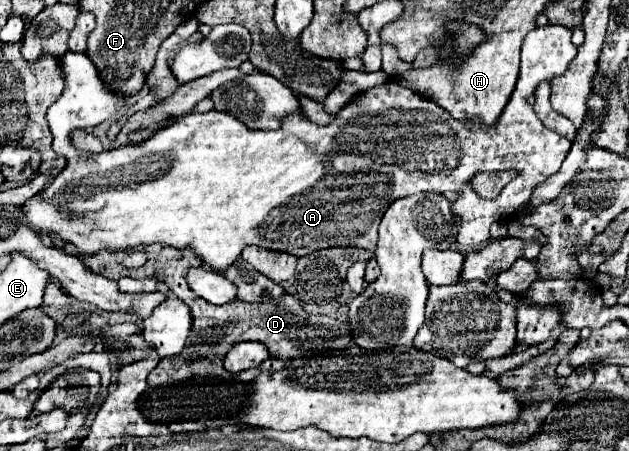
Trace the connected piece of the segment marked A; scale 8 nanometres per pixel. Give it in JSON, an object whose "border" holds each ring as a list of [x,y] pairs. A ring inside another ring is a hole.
{"border":[[[548,24],[546,26],[538,26],[533,31],[529,32],[525,43],[523,43],[523,49],[521,49],[521,73],[519,73],[519,81],[515,85],[515,91],[507,103],[507,107],[503,109],[503,115],[499,115],[499,119],[491,125],[491,127],[483,127],[483,123],[479,123],[479,119],[475,119],[475,123],[459,123],[457,119],[451,117],[449,111],[445,111],[443,107],[439,107],[435,101],[427,99],[427,97],[419,97],[417,93],[413,93],[411,89],[407,87],[401,87],[399,83],[395,81],[387,81],[385,85],[379,85],[379,87],[369,87],[367,91],[361,93],[361,97],[355,97],[351,99],[345,107],[339,109],[339,113],[335,115],[335,119],[329,123],[329,125],[317,125],[313,123],[311,119],[307,119],[303,113],[299,115],[287,115],[283,117],[283,123],[277,131],[253,131],[249,129],[245,123],[241,123],[239,119],[227,115],[227,113],[221,113],[221,111],[207,111],[207,113],[187,113],[183,117],[179,117],[173,125],[169,125],[167,129],[161,129],[157,131],[157,135],[153,135],[151,139],[147,139],[143,145],[127,145],[127,147],[119,147],[119,149],[113,149],[109,153],[97,153],[97,155],[89,155],[89,153],[83,153],[83,151],[77,151],[73,149],[71,145],[71,131],[76,129],[93,128],[105,120],[113,117],[125,103],[127,99],[121,99],[121,95],[117,93],[109,93],[109,89],[103,85],[103,81],[99,79],[99,73],[95,71],[95,65],[91,63],[91,59],[85,55],[85,53],[67,53],[63,55],[61,59],[61,71],[63,71],[63,77],[65,77],[65,89],[61,93],[61,97],[57,99],[55,105],[51,105],[47,109],[47,121],[49,121],[49,129],[53,133],[53,151],[57,155],[61,155],[65,159],[65,167],[63,171],[55,177],[53,185],[41,195],[35,195],[31,201],[25,203],[23,207],[23,223],[25,225],[31,225],[35,231],[53,231],[57,233],[59,237],[63,237],[65,241],[73,243],[81,253],[89,255],[89,253],[95,253],[99,249],[111,249],[111,251],[119,251],[119,249],[133,249],[137,245],[151,245],[151,243],[163,243],[163,245],[171,245],[171,247],[189,247],[191,251],[195,251],[197,255],[203,257],[203,261],[207,265],[211,265],[213,269],[227,269],[235,259],[239,259],[243,247],[247,245],[259,245],[263,249],[271,249],[271,251],[285,251],[285,253],[291,253],[295,257],[303,257],[303,255],[309,255],[317,249],[327,249],[327,247],[363,247],[363,249],[369,249],[369,251],[375,251],[377,247],[377,227],[379,227],[379,219],[383,217],[383,213],[387,211],[387,207],[395,201],[395,199],[401,199],[401,197],[409,197],[413,193],[419,193],[419,191],[433,191],[433,193],[447,193],[447,191],[453,191],[457,193],[457,201],[451,203],[451,211],[455,213],[455,217],[459,219],[459,234],[457,237],[457,243],[461,247],[465,248],[480,248],[488,242],[489,239],[489,227],[491,223],[499,221],[499,219],[507,219],[509,215],[513,217],[521,207],[525,207],[531,199],[531,193],[533,189],[543,183],[549,175],[557,173],[563,159],[567,157],[569,149],[571,149],[571,141],[563,135],[559,135],[557,131],[551,131],[547,129],[535,115],[533,107],[527,103],[527,97],[535,93],[535,87],[541,83],[541,81],[551,81],[553,77],[559,77],[563,75],[563,71],[567,69],[567,65],[571,63],[571,59],[577,55],[577,47],[571,43],[572,30],[562,25],[552,25]],[[509,169],[515,169],[517,171],[517,177],[515,181],[511,181],[501,193],[497,199],[483,199],[479,197],[471,187],[471,179],[477,175],[477,173],[483,173],[483,171],[504,171]]]}

